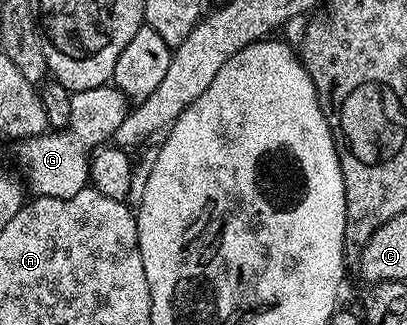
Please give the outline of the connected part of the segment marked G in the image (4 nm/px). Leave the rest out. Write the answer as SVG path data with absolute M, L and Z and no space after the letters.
M113 84L74 91L71 103L73 112L69 112L69 124L64 130L39 134L18 143L26 189L40 198L68 198L88 189L92 153L112 141L129 111L129 99Z

